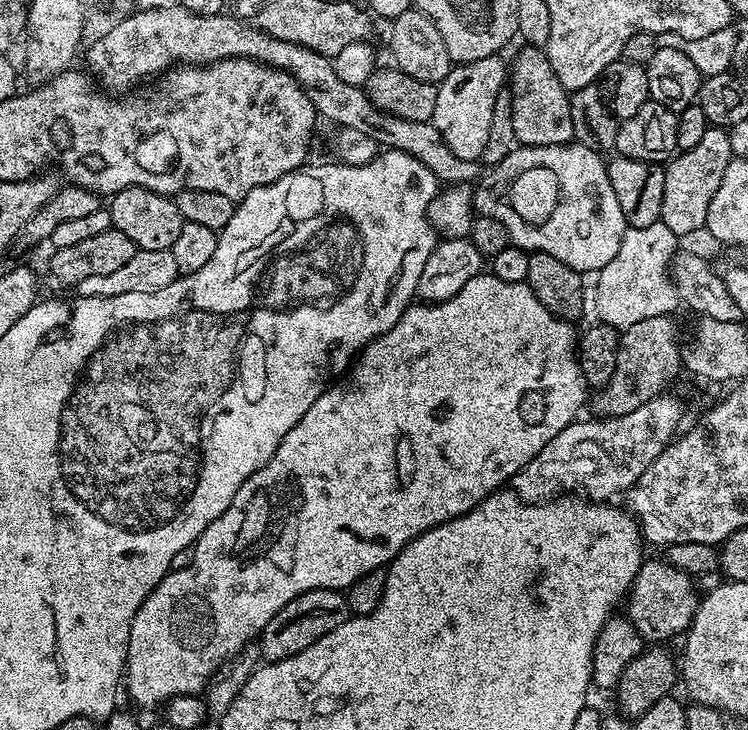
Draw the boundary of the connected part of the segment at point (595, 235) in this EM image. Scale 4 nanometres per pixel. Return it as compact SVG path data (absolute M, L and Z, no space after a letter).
M579 142L550 147L521 145L516 146L506 158L495 163L489 170L491 171L487 171L473 189L473 209L479 215L502 222L513 247L530 254L550 254L581 274L600 271L616 256L627 224L601 153Z

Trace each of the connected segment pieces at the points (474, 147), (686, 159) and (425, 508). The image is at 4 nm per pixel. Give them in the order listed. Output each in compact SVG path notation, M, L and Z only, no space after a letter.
M499 55L490 58L478 58L478 62L466 62L457 64L446 74L446 78L441 80L436 90L436 101L432 111L432 123L442 134L442 142L450 146L450 150L458 158L479 161L489 141L490 122L493 121L494 102L498 97L498 92L506 88L506 64L500 61Z
M710 126L706 134L702 134L698 146L690 146L690 150L673 155L664 168L660 222L665 223L676 237L685 238L691 232L696 232L699 228L701 231L705 227L710 198L714 198L718 191L722 174L726 174L726 166L730 166L732 158L728 133L720 126Z
M481 274L470 278L470 282L466 282L466 286L462 286L462 290L458 290L458 294L454 294L454 298L444 300L440 304L416 302L409 306L402 314L402 318L395 320L391 328L387 328L377 340L371 340L370 343L365 346L363 352L356 357L354 363L349 367L347 372L343 373L331 386L324 389L323 394L314 402L314 406L310 406L310 410L306 410L306 414L302 414L302 418L293 426L290 430L290 434L286 434L286 438L282 438L282 442L278 446L278 450L274 450L270 462L266 462L266 466L262 466L262 470L258 470L250 478L246 478L246 482L242 482L238 494L234 494L234 502L230 502L230 506L226 506L224 513L218 518L214 518L214 522L210 522L210 526L207 530L196 539L194 562L191 562L190 566L187 566L179 572L169 571L168 575L162 578L162 582L158 582L156 589L148 593L146 602L142 602L142 606L138 610L138 614L134 614L134 622L130 626L128 663L126 665L126 692L128 688L129 698L140 708L157 707L156 709L159 709L176 696L194 696L203 693L213 677L215 677L229 661L239 656L245 648L249 647L249 645L259 637L260 631L270 622L270 618L274 618L274 614L278 614L278 610L282 610L294 598L298 598L310 590L318 590L319 588L347 590L358 578L370 574L376 568L384 568L391 564L393 558L395 558L415 536L421 536L422 533L426 530L430 530L434 526L445 524L448 520L453 520L462 514L466 514L471 508L478 506L484 499L491 496L493 492L503 489L505 485L511 481L513 476L520 473L522 466L526 466L526 462L530 462L530 458L537 456L542 450L542 446L546 446L546 442L550 442L550 438L554 438L554 434L566 430L566 426L573 423L573 421L581 415L580 407L582 407L583 404L585 407L586 396L584 400L584 392L586 392L586 385L583 372L577 360L578 332L577 330L575 332L572 328L575 327L573 327L569 321L559 320L554 313L550 310L546 310L546 306L542 306L542 302L538 302L536 295L528 289L527 283L515 284L514 282L502 282L502 278L491 274Z

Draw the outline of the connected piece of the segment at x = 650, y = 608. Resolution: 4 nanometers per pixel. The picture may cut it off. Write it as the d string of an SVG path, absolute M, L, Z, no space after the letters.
M650 558L641 564L632 589L626 597L626 616L645 641L660 644L687 631L700 601L699 593L696 594L692 583L691 575L662 560L660 562Z

